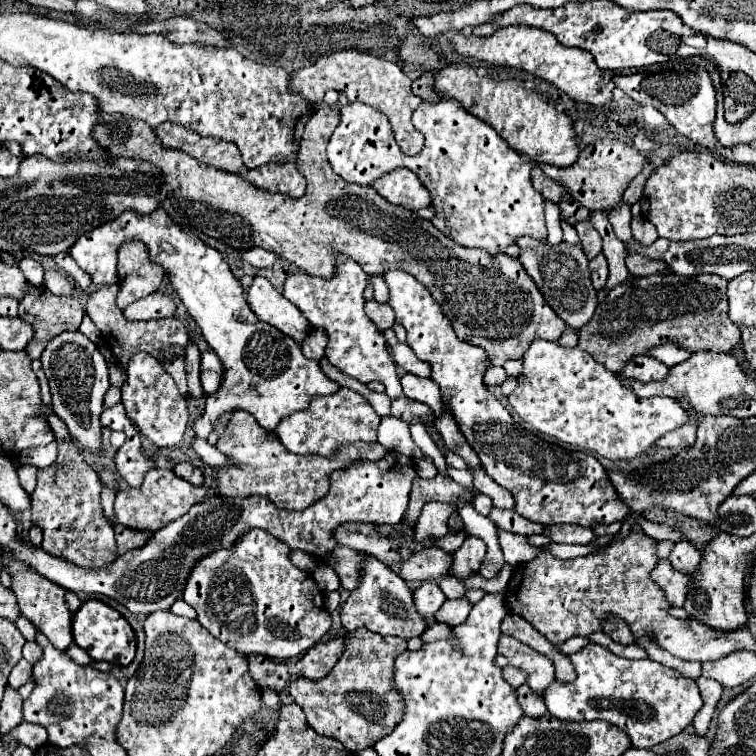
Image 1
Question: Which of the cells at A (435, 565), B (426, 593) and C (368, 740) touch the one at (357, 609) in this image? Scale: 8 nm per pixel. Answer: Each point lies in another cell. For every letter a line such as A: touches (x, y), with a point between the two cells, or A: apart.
A: touches (397, 574)
B: touches (415, 607)
C: touches (376, 632)

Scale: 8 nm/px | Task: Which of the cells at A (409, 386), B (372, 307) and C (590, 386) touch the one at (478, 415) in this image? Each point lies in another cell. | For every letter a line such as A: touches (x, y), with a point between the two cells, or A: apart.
A: touches (439, 391)
B: touches (392, 311)
C: touches (516, 422)

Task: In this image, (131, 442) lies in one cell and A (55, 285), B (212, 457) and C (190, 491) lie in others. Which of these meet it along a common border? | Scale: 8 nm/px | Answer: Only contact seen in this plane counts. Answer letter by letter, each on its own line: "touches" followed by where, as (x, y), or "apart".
A: apart
B: apart
C: touches (142, 480)

